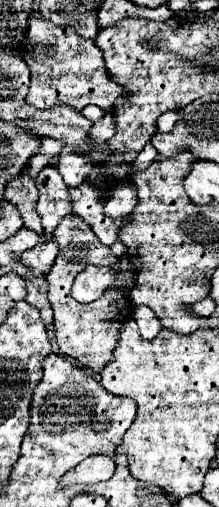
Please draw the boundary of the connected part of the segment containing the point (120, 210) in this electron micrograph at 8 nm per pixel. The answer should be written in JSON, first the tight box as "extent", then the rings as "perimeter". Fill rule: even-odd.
{"extent":[106,183,136,217],"perimeter":[[[118,183],[116,191],[112,195],[112,201],[106,203],[106,215],[110,215],[110,217],[124,217],[134,207],[136,207],[136,189],[126,185],[126,183]]]}

